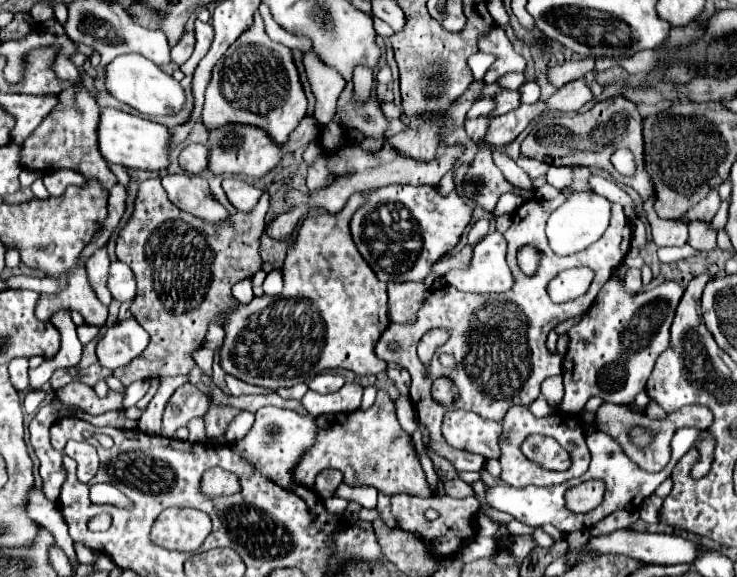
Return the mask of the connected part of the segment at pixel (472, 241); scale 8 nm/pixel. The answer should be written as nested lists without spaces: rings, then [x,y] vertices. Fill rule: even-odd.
[[[481,219],[473,224],[468,234],[468,243],[471,246],[476,245],[488,232],[490,222]]]

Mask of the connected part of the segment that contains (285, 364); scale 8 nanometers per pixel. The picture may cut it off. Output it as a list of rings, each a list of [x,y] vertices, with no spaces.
[[[355,193],[343,211],[335,215],[321,213],[307,217],[297,227],[283,265],[287,267],[285,289],[279,295],[253,297],[251,303],[237,303],[235,309],[227,309],[227,313],[223,313],[225,339],[219,349],[219,359],[221,369],[227,375],[275,391],[279,387],[305,383],[309,377],[325,369],[349,369],[357,375],[377,375],[385,371],[387,363],[375,355],[375,341],[379,341],[391,323],[387,313],[387,283],[381,283],[375,277],[349,235],[349,219],[355,209],[363,205],[365,195],[367,193]]]

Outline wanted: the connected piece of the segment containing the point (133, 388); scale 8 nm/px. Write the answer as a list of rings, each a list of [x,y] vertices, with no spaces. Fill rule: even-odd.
[[[148,379],[145,381],[136,381],[126,389],[126,395],[123,398],[125,408],[135,406],[148,391]]]

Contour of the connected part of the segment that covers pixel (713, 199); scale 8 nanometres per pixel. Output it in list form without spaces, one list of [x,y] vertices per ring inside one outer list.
[[[711,191],[701,203],[697,203],[697,205],[695,205],[687,215],[683,215],[681,219],[685,219],[685,221],[691,221],[691,219],[705,219],[705,221],[711,221],[711,219],[715,217],[719,205],[721,205],[721,201],[719,201],[717,191]]]

